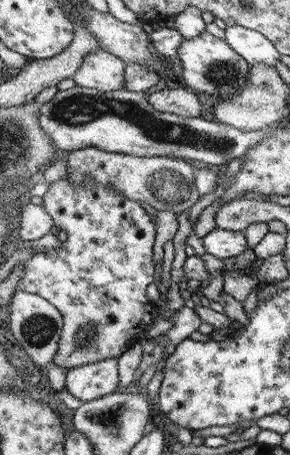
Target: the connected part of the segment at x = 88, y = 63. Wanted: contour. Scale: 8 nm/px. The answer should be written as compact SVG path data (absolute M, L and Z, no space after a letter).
M100 50L87 54L72 78L77 86L100 92L124 90L126 66L127 63L117 55Z

